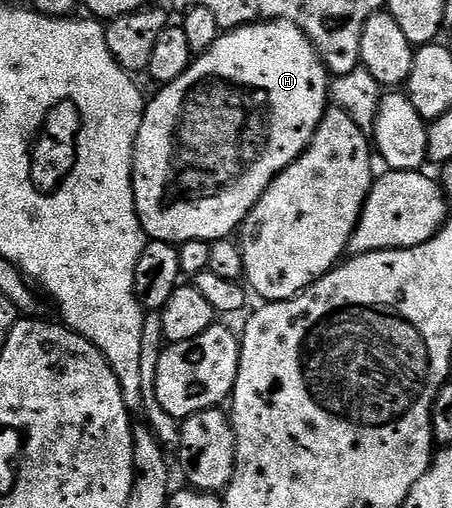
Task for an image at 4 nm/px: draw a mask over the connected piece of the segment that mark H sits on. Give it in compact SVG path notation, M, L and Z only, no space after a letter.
M255 22L252 26L240 26L219 33L216 44L191 61L190 66L176 80L165 83L154 99L144 106L138 139L134 145L134 199L138 209L138 219L147 239L156 242L181 244L192 240L212 243L222 238L230 238L241 227L250 210L264 196L272 180L284 172L310 146L312 136L328 109L328 71L318 49L308 40L308 36L291 22Z

